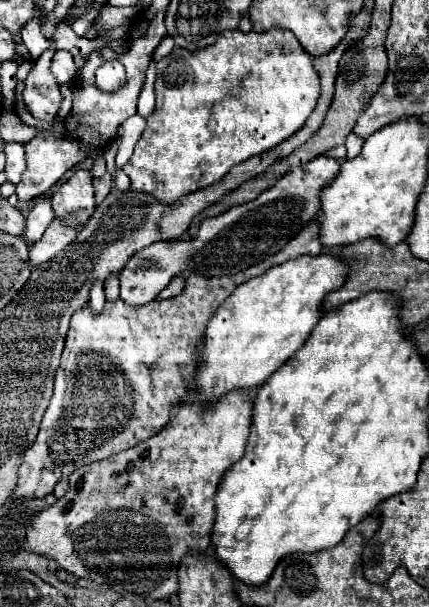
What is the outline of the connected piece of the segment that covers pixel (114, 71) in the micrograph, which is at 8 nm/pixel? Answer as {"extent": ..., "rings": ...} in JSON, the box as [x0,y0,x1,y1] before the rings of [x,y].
{"extent":[95,60,125,92],"rings":[[[109,60],[95,72],[95,84],[101,92],[117,92],[125,86],[125,68],[117,60]]]}

